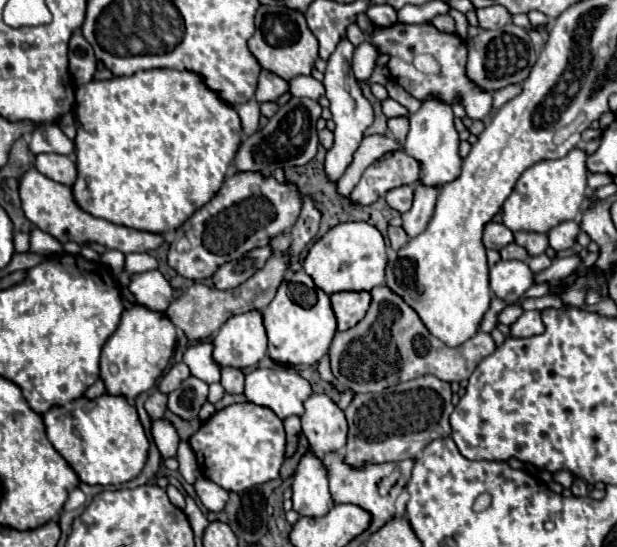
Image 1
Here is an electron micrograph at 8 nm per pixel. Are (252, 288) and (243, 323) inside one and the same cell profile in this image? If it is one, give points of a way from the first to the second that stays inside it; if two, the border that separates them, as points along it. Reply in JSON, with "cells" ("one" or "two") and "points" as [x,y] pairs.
{"cells":"two","points":[[210,341],[211,337],[218,333],[222,324],[227,322],[232,316],[254,310],[261,311]]}

